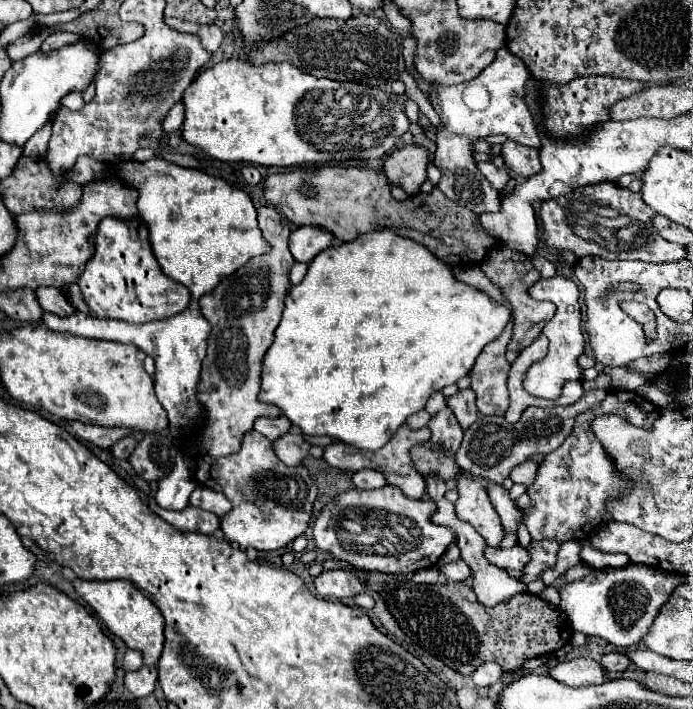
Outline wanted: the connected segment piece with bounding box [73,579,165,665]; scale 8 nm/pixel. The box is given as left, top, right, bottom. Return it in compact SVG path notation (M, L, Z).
M75 579L73 581L75 591L81 595L81 599L97 613L97 617L105 623L105 627L121 637L127 647L139 649L143 653L145 665L155 665L163 651L163 619L155 607L153 601L149 601L133 583L129 581L85 581Z

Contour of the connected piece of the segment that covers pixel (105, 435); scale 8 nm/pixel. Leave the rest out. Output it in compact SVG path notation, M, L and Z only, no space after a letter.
M71 421L71 427L79 439L89 441L101 449L109 449L121 437L135 435L135 431L127 427L99 427L99 425L87 425L81 421Z

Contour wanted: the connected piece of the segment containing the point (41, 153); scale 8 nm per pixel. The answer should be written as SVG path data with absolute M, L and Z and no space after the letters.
M45 123L45 127L41 127L41 131L37 131L25 145L23 145L23 153L27 157L39 159L45 157L45 149L47 149L47 141L51 135L51 123Z

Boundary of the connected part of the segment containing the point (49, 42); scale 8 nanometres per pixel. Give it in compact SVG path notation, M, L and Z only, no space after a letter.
M57 31L53 35L49 35L43 45L41 45L41 51L51 51L51 49L61 49L65 45L73 45L77 43L79 37L75 33L67 33L67 31Z

